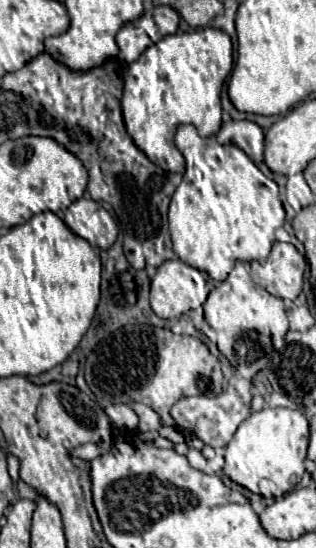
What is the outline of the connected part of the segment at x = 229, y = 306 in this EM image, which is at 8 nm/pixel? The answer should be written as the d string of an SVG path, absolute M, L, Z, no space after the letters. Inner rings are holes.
M237 261L229 277L209 293L205 319L217 331L217 347L229 359L235 373L221 395L183 397L173 405L173 419L181 431L193 433L213 449L225 447L231 441L239 423L251 415L251 387L255 375L269 365L269 353L273 347L280 351L285 346L284 336L289 330L285 300L271 297L263 287L257 287L241 261Z

